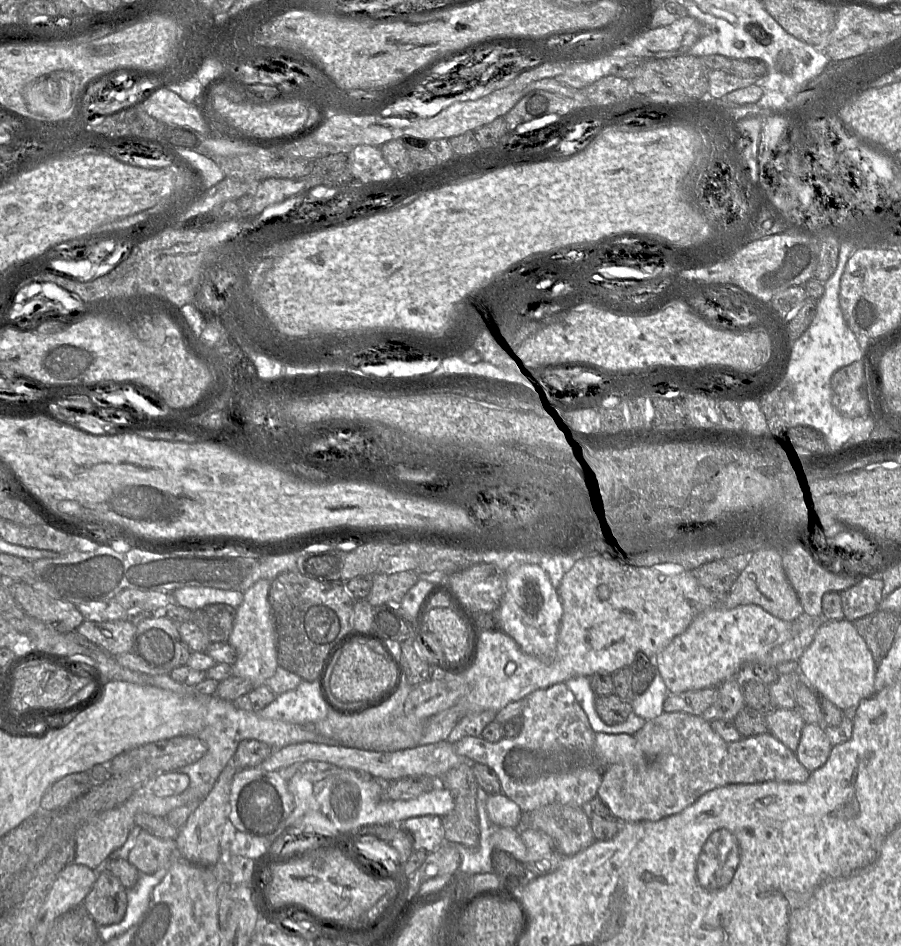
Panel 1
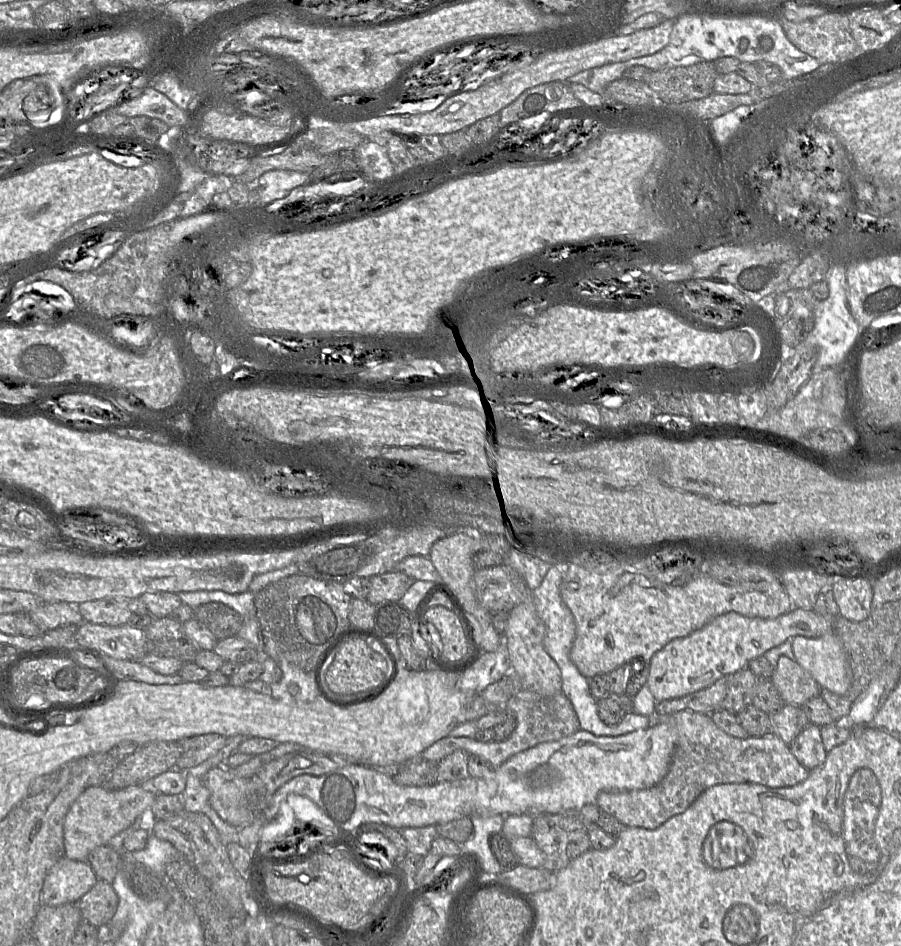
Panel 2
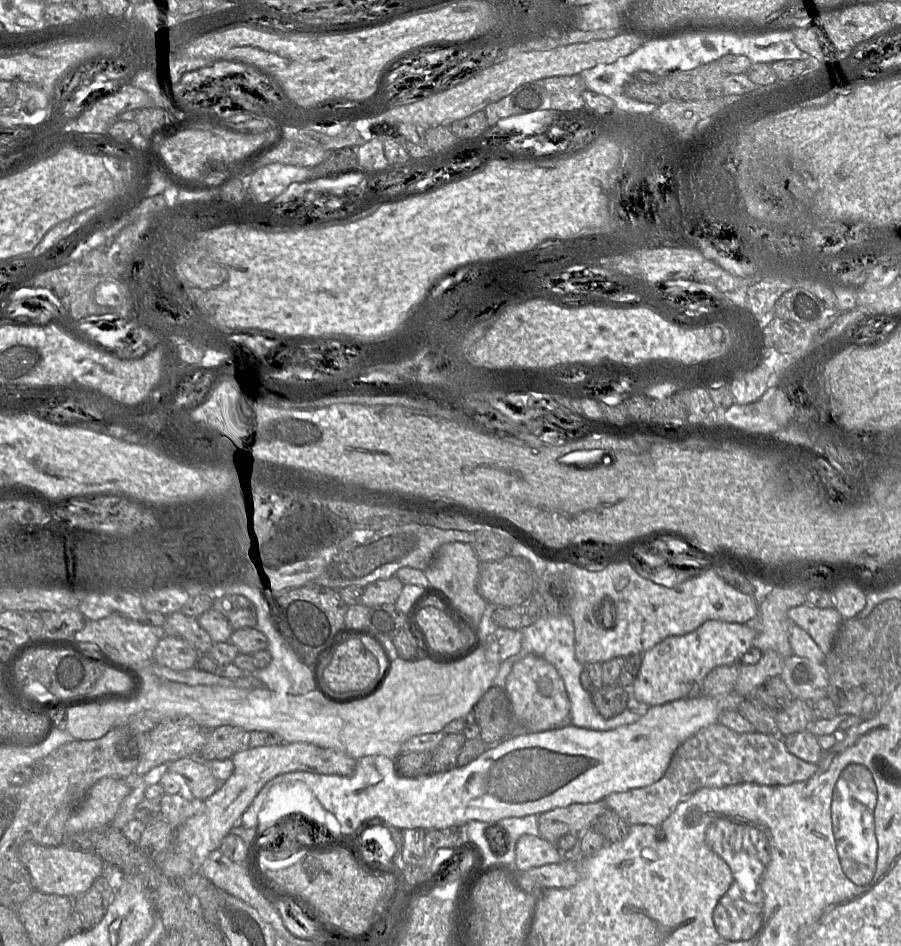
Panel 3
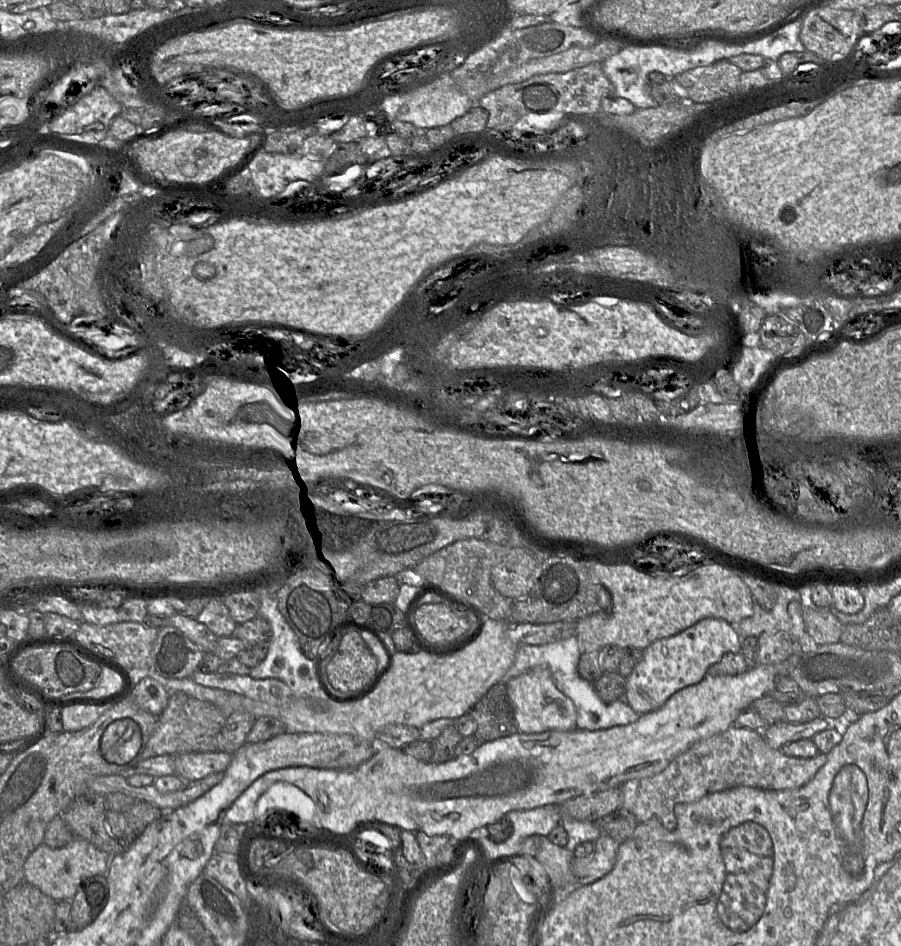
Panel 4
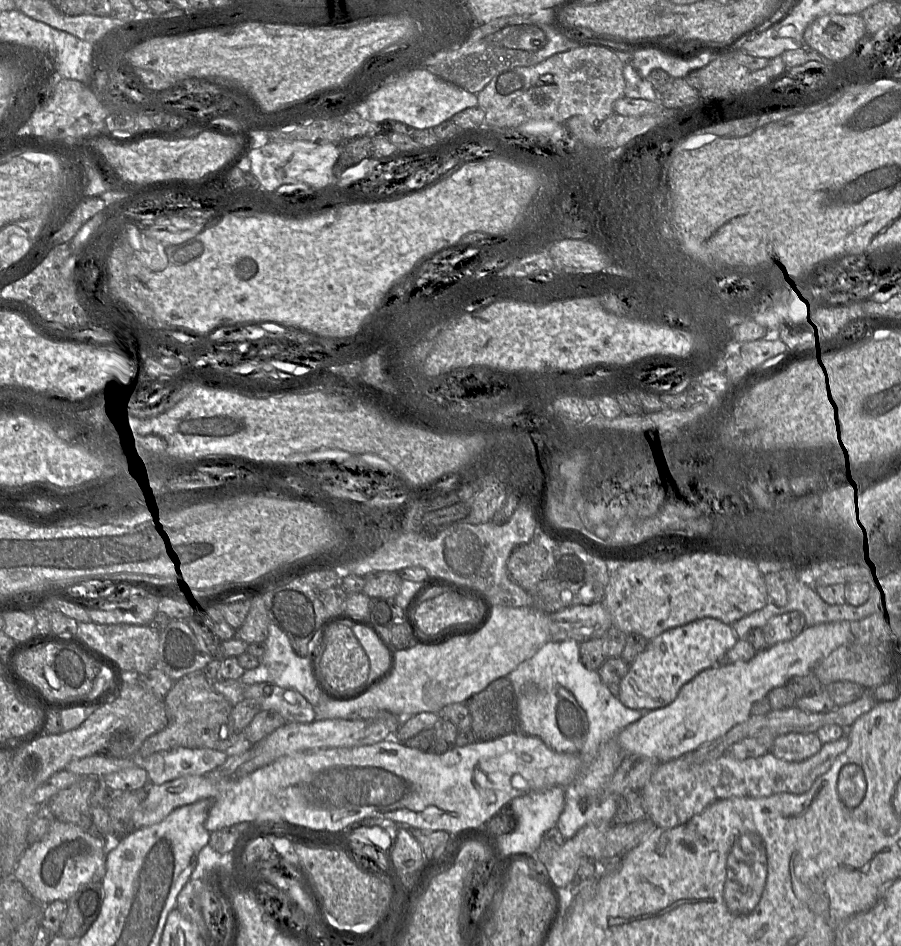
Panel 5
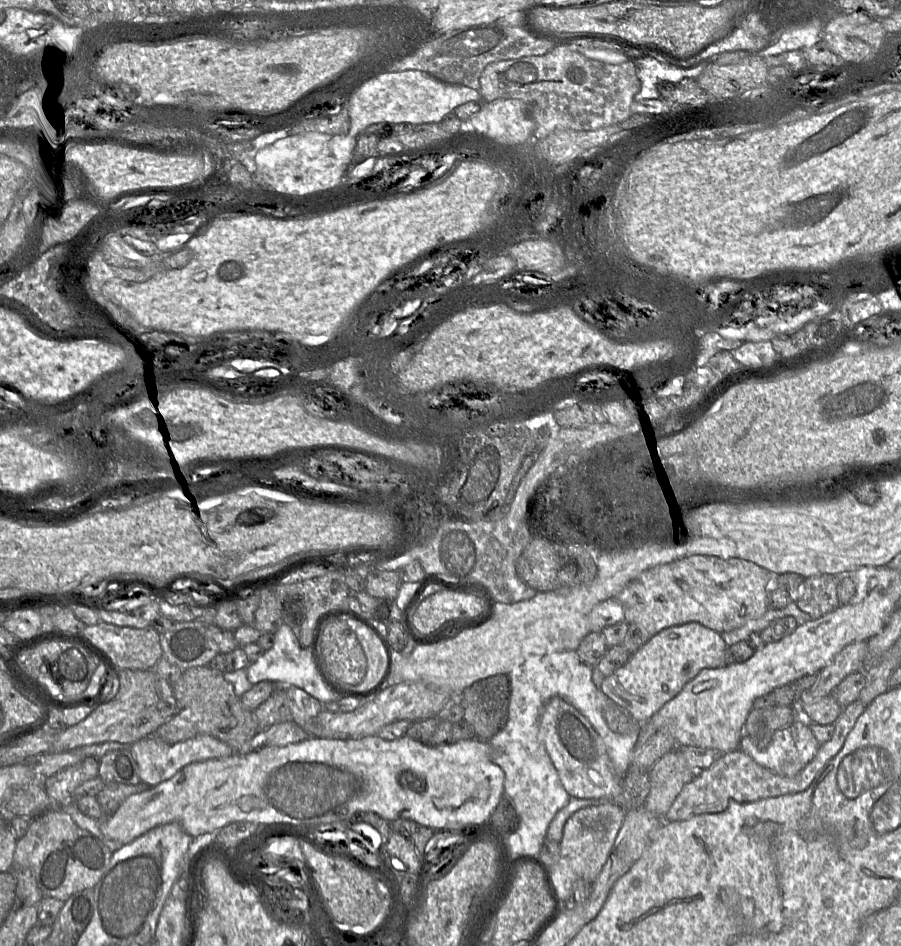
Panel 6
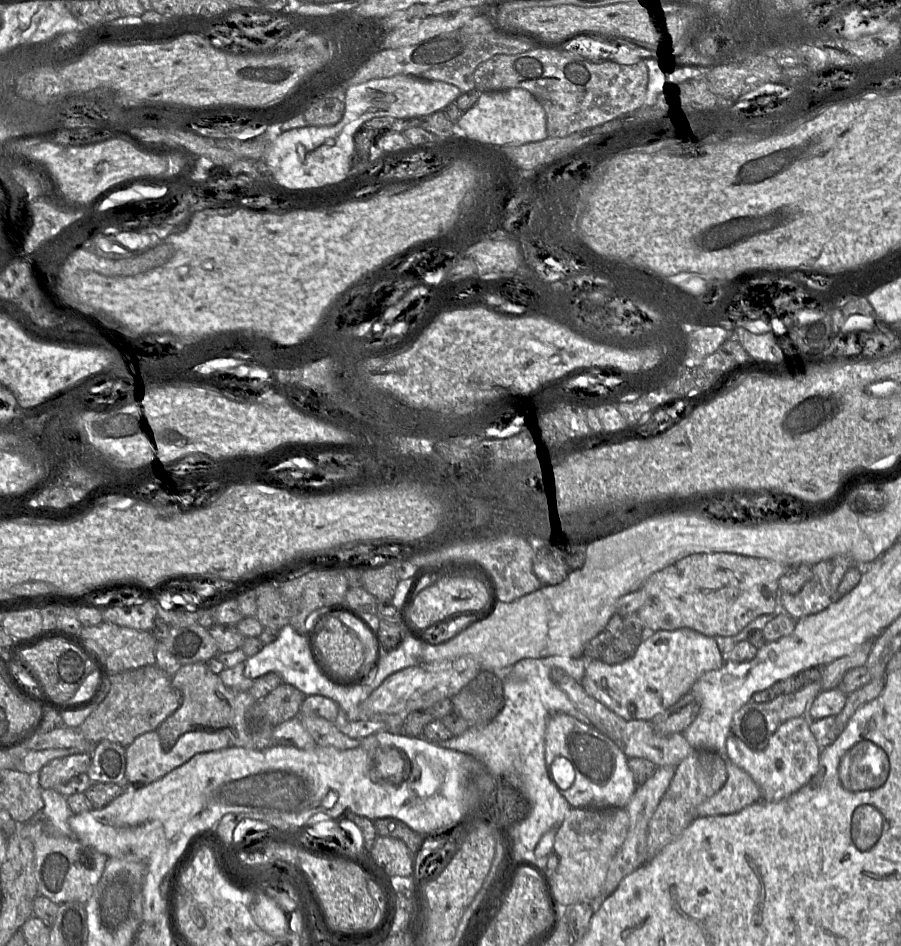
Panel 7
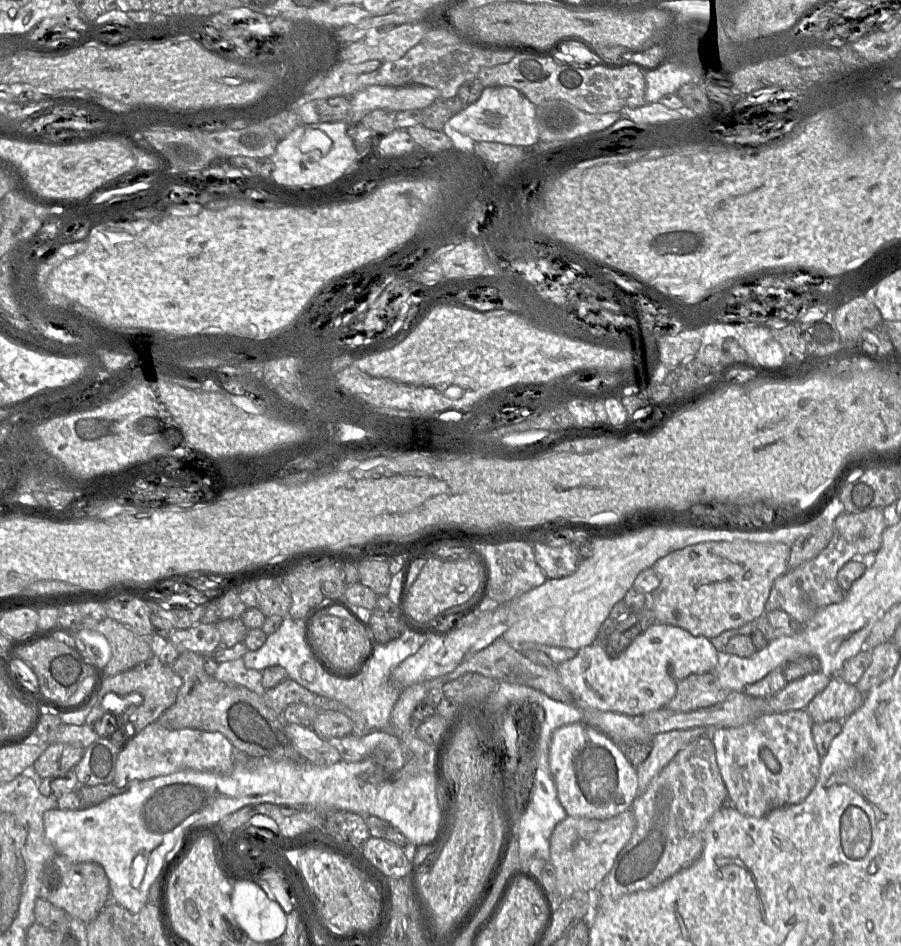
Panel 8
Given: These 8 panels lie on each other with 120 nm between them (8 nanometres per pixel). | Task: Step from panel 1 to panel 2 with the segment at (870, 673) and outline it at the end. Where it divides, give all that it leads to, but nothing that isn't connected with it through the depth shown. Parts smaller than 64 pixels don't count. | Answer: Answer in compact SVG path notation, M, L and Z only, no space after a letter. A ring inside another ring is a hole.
M834 632L817 638L803 636L791 640L795 661L818 683L837 695L845 694L851 685L851 671L840 639Z

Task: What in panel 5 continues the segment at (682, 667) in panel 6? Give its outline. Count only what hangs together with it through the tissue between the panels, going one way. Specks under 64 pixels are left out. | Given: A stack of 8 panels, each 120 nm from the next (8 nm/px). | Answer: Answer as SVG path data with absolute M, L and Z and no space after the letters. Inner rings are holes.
M713 618L699 619L666 630L650 640L645 650L629 665L627 674L619 684L618 699L627 708L643 713L668 706L676 699L680 689L696 675L722 663L724 655L734 647L738 640L731 625Z

